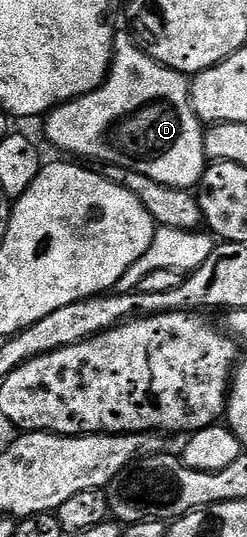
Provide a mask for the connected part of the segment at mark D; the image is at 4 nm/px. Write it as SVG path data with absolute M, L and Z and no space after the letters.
M118 37L113 43L113 63L109 65L109 74L101 86L50 110L44 119L45 134L51 145L58 146L65 153L62 155L72 156L77 160L90 158L105 166L127 168L143 176L151 176L151 180L159 180L159 184L189 190L200 182L207 165L203 148L205 130L193 110L189 84L190 79L186 75L158 64L132 37Z

